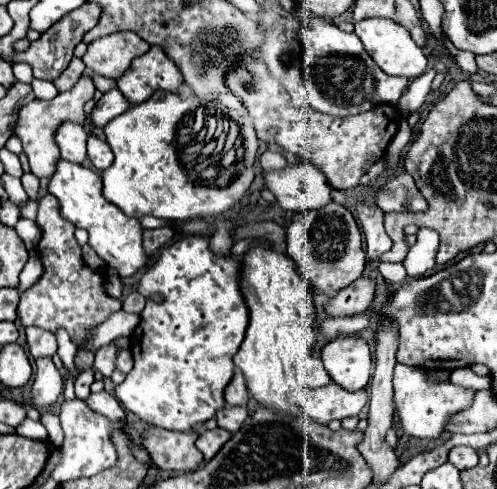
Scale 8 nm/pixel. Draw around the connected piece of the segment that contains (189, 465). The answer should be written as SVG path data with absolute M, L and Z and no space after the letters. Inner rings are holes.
M156 426L140 432L142 446L150 454L152 462L160 470L168 472L192 472L204 462L202 452L194 444L198 436L198 430L170 432Z

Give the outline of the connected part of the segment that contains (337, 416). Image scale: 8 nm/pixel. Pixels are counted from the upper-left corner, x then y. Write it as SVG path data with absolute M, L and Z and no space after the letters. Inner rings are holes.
M336 382L316 390L298 390L290 394L290 402L304 408L306 414L320 422L328 424L330 420L342 420L348 416L358 416L358 412L366 406L368 394L366 390L349 392Z

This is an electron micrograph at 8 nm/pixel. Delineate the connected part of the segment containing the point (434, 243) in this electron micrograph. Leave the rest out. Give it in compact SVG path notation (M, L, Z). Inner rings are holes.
M420 228L416 244L410 248L410 252L404 260L404 268L410 278L420 278L422 274L426 274L428 270L432 270L436 266L438 244L440 244L438 232L430 230L430 228Z

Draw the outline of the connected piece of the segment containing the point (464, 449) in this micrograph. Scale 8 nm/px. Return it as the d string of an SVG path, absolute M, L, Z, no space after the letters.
M456 446L450 450L450 462L458 470L474 468L474 466L478 466L478 452L474 448L468 448L468 446Z

